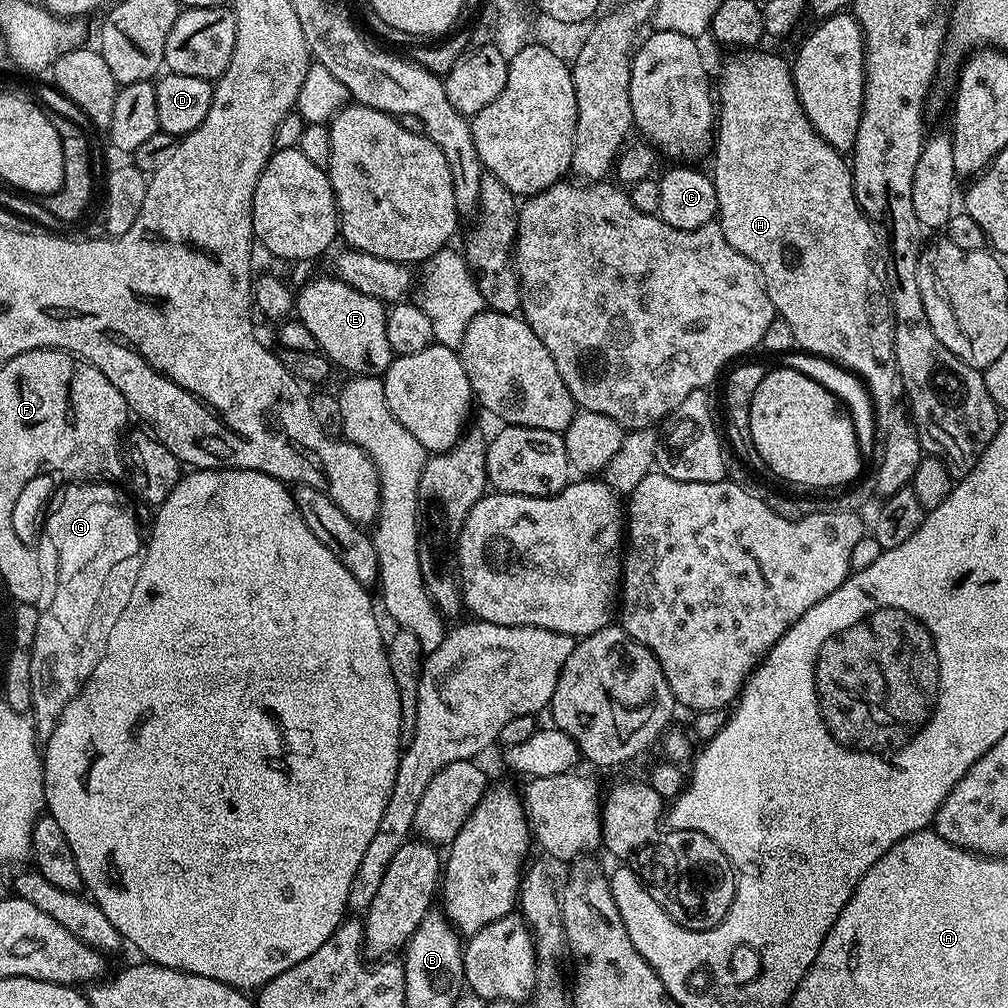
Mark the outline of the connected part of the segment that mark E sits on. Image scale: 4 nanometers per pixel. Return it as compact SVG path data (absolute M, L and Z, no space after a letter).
M335 275L320 276L304 284L294 296L295 315L314 334L317 349L323 352L337 369L345 368L348 374L357 376L380 376L394 358L390 341L386 338L385 305L354 290Z

